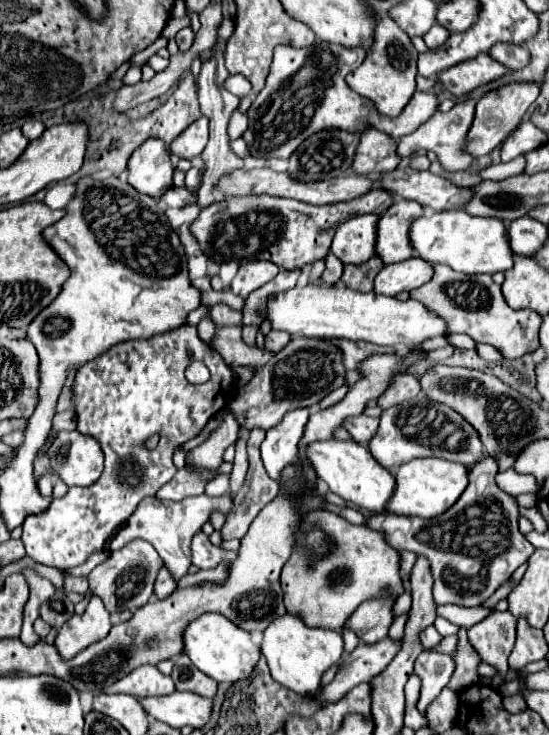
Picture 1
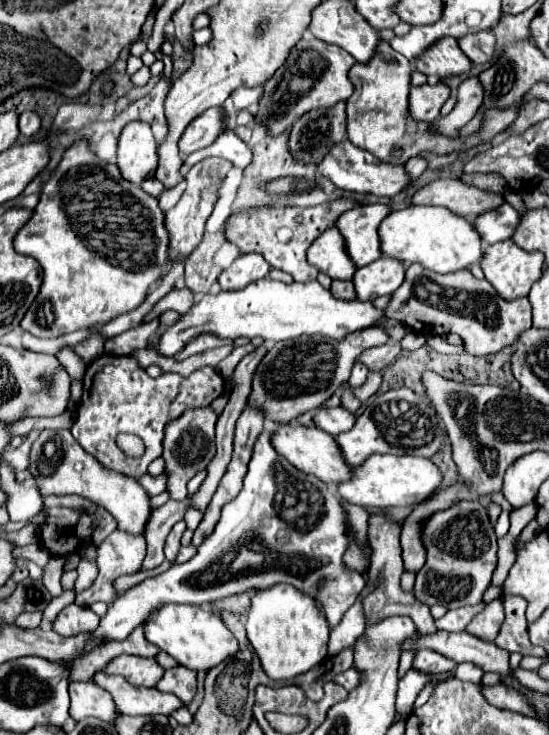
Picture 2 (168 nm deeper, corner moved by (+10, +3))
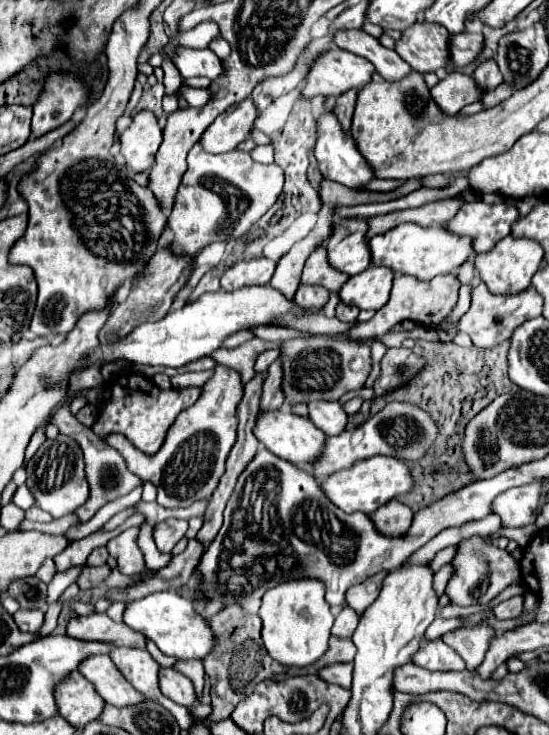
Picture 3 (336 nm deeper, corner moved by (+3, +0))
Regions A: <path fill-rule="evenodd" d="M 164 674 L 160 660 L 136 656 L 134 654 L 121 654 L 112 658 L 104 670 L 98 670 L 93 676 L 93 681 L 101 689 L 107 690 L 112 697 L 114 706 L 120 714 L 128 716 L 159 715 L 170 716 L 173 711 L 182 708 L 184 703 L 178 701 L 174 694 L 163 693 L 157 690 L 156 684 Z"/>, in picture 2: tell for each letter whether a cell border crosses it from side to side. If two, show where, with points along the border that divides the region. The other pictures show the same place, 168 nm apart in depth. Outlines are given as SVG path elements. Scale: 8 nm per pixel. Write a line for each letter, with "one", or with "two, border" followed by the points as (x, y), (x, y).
A: two, border (103, 670), (124, 677), (132, 685), (155, 687)

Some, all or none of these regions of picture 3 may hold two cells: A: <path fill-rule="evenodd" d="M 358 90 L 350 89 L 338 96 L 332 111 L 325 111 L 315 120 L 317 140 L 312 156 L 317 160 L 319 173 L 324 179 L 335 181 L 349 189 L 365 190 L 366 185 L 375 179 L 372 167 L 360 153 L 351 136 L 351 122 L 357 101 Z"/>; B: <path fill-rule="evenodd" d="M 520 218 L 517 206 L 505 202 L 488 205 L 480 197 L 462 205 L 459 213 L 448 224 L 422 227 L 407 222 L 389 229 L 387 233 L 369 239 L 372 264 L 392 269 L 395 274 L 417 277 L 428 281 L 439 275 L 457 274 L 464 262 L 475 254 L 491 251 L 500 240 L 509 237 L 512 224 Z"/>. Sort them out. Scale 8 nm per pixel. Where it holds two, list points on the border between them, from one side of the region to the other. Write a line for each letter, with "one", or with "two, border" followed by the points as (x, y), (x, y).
A: two, border (330, 112), (337, 118), (339, 125), (349, 133)
B: two, border (446, 224), (452, 232), (469, 236), (472, 239), (472, 247), (475, 253)

